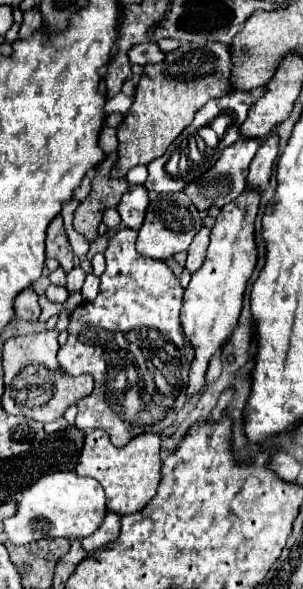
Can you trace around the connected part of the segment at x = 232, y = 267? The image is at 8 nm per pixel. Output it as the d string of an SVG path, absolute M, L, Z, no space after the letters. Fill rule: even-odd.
M245 190L245 194L237 198L237 202L231 202L221 208L221 214L217 216L217 222L211 230L211 244L205 262L199 270L191 274L191 282L185 288L181 326L185 338L195 350L195 358L189 368L187 398L197 396L201 392L201 388L205 386L205 372L211 356L225 346L233 328L237 326L247 280L251 278L257 264L257 246L253 238L257 210L259 210L259 194L251 190Z

